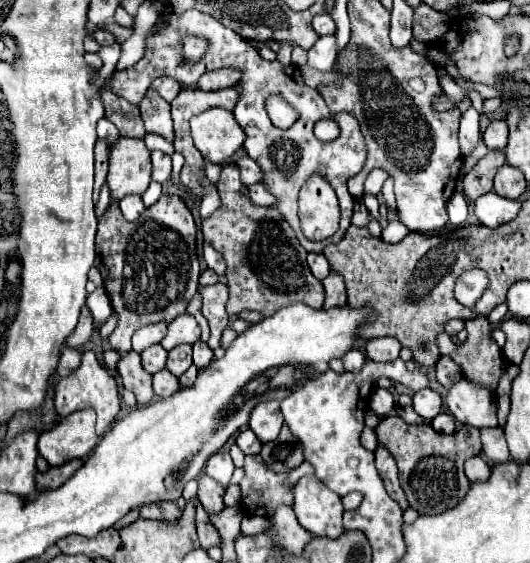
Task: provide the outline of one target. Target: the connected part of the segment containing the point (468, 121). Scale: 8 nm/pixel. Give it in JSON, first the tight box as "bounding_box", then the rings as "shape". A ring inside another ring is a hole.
{"bounding_box":[459,108,480,156],"shape":[[[469,108],[461,114],[459,124],[459,144],[464,156],[468,156],[480,140],[480,126],[478,126],[478,112],[474,108]]]}

